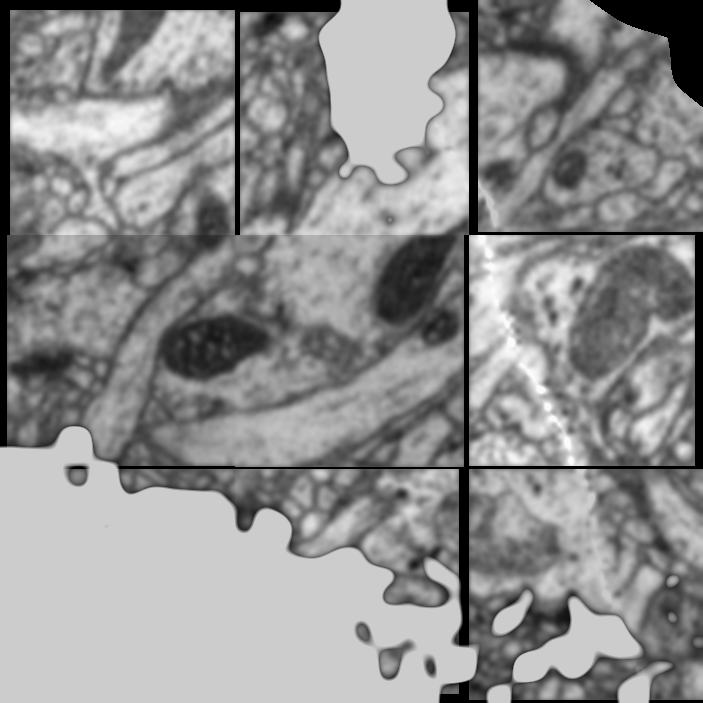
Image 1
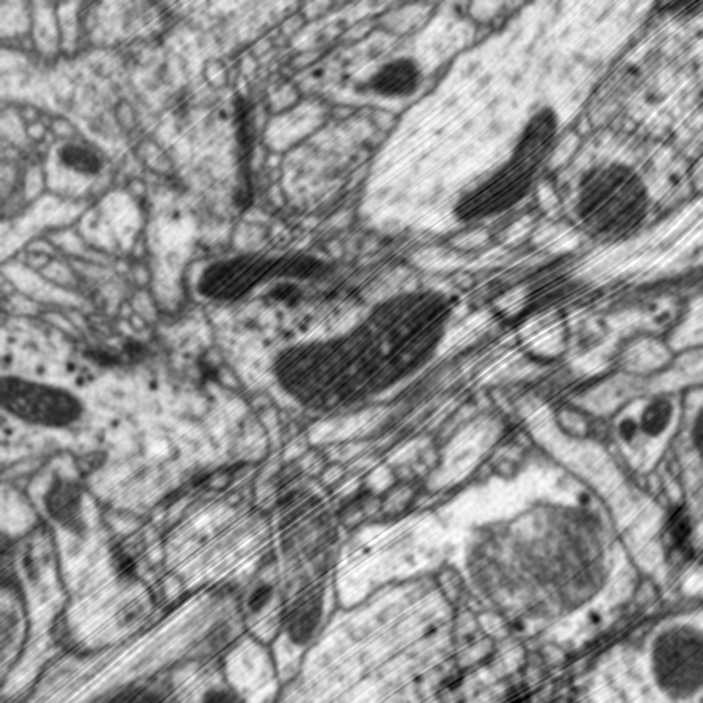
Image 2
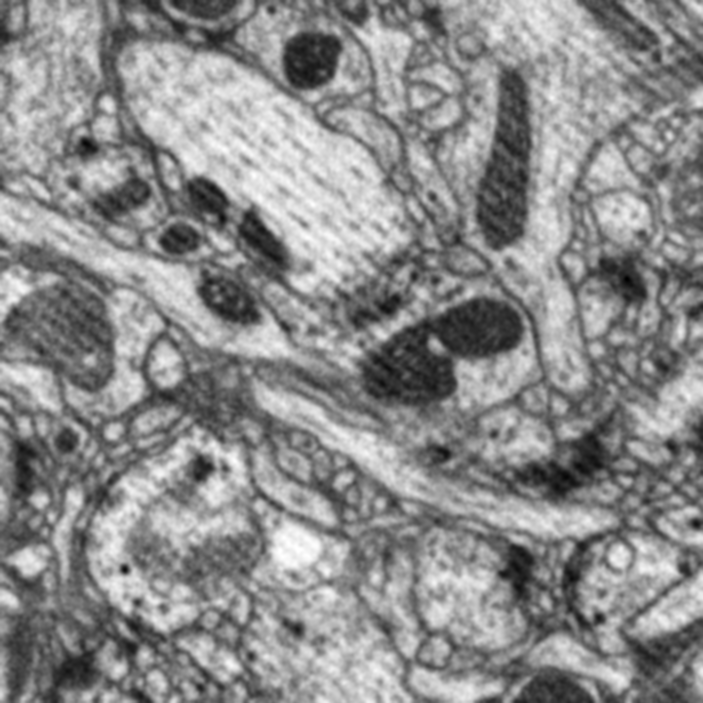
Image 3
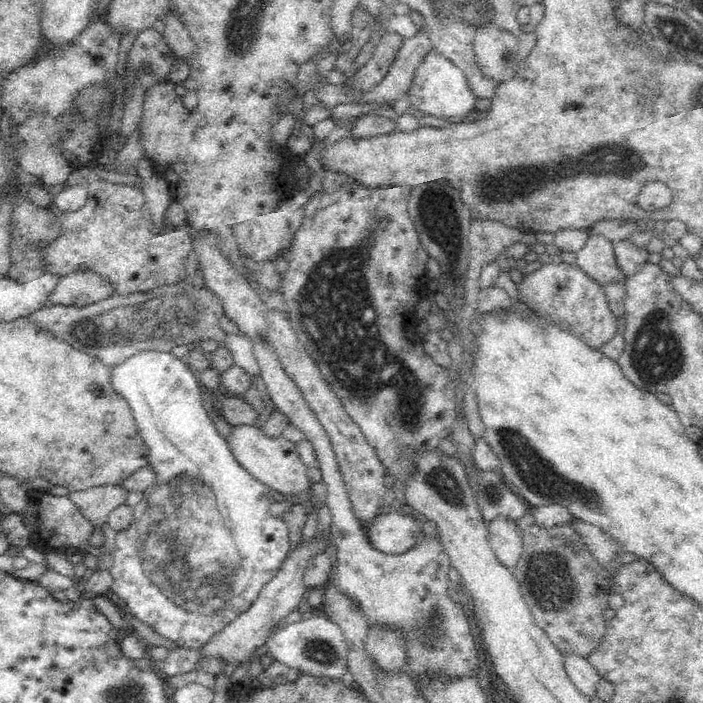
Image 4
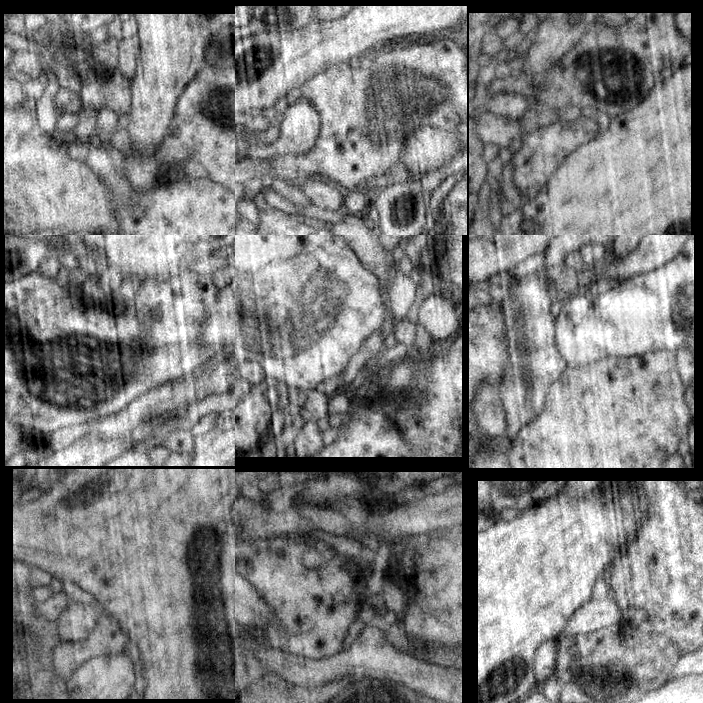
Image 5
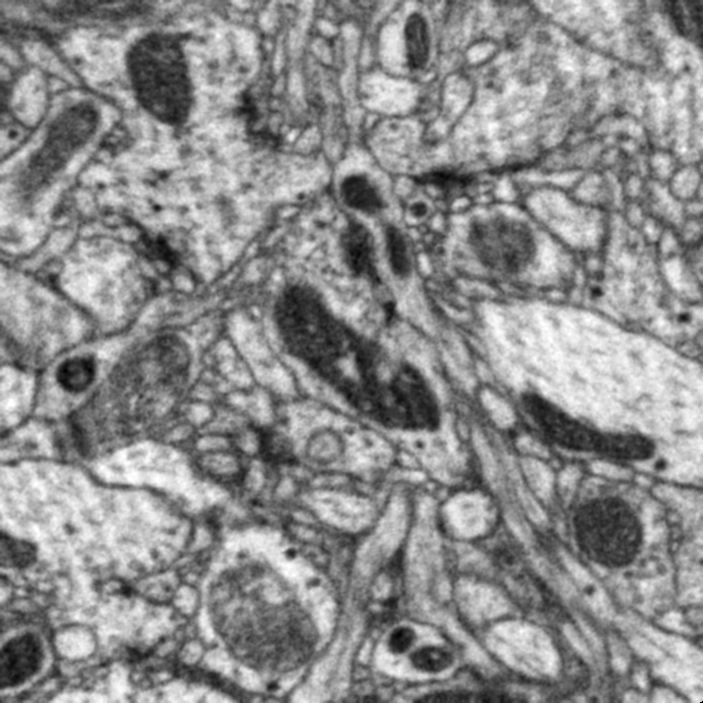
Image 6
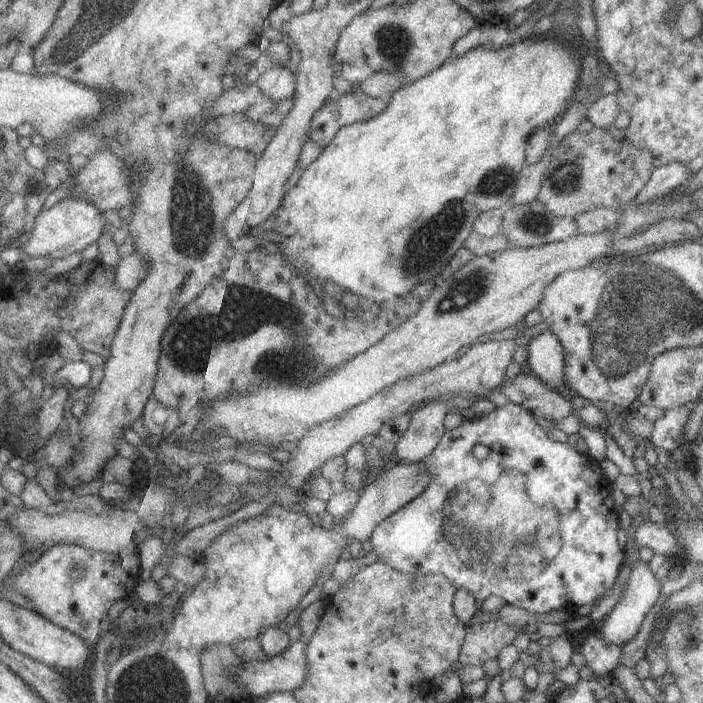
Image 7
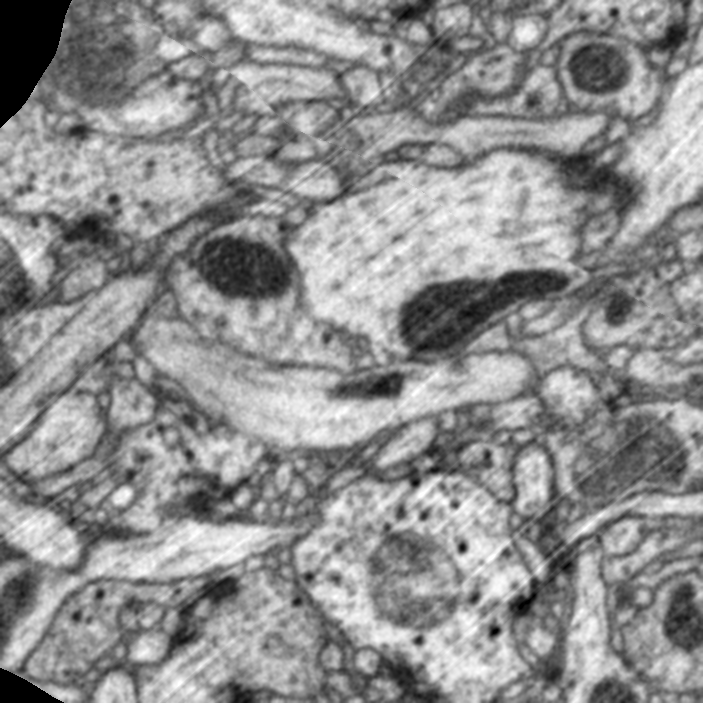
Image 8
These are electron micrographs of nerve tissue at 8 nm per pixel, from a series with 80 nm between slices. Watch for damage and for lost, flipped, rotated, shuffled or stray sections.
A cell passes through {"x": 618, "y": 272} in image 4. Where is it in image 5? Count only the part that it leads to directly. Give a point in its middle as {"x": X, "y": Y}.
{"x": 492, "y": 130}

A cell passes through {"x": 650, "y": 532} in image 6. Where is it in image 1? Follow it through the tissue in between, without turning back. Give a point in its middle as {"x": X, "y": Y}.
{"x": 604, "y": 163}

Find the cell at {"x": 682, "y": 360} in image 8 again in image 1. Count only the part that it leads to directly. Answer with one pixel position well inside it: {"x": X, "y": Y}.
{"x": 671, "y": 172}

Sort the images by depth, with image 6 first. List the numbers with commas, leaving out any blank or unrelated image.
6, 2, 4, 5, 3, 7, 1, 8

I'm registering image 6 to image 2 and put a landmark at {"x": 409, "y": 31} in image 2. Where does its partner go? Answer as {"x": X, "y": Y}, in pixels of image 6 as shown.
{"x": 667, "y": 281}

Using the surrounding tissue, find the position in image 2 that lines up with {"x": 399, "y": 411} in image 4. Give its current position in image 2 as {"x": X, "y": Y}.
{"x": 417, "y": 319}

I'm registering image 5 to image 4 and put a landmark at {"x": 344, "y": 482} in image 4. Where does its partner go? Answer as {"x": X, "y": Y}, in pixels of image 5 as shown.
{"x": 246, "y": 162}

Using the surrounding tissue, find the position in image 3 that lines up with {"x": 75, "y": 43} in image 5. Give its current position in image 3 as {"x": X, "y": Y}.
{"x": 631, "y": 263}

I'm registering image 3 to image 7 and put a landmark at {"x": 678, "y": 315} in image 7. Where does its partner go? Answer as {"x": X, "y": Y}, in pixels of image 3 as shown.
{"x": 28, "y": 330}

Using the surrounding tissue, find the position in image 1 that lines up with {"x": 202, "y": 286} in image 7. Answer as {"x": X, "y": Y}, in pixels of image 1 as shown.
{"x": 218, "y": 289}

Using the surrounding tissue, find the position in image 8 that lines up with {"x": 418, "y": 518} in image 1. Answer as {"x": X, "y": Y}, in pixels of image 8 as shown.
{"x": 354, "y": 546}

